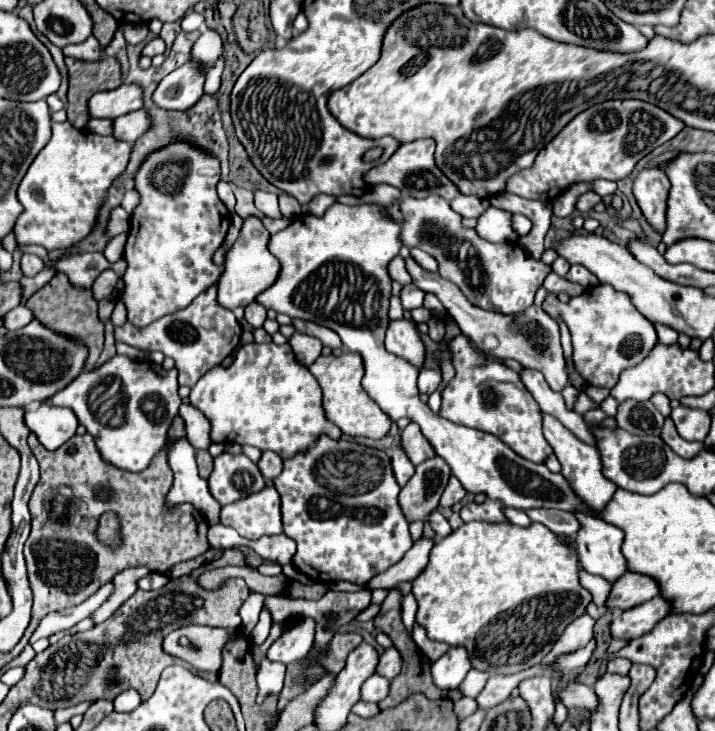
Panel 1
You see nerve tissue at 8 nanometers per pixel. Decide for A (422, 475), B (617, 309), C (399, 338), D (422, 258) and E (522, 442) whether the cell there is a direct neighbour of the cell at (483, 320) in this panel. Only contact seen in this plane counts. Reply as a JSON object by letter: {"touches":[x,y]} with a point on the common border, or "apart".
{"A":"apart","B":{"touches":[547,313]},"C":"apart","D":{"touches":[421,265]},"E":{"touches":[480,350]}}

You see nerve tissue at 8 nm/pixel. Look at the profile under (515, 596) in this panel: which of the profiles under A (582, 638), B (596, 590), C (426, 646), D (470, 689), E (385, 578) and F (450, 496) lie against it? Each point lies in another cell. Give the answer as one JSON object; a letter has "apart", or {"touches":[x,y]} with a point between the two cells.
{"A":{"touches":[560,635]},"B":{"touches":[582,586]},"C":{"touches":[428,636]},"D":{"touches":[481,670]},"E":{"touches":[427,563]},"F":"apart"}

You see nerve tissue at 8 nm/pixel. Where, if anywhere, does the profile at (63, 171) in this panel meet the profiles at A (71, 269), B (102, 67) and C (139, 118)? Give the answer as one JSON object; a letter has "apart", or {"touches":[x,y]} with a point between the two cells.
{"A":{"touches":[36,245]},"B":{"touches":[74,126]},"C":{"touches":[120,140]}}

